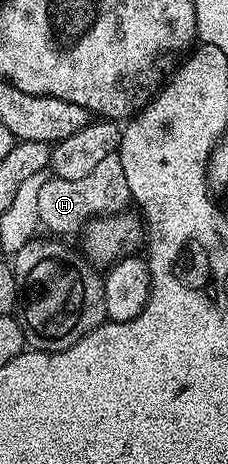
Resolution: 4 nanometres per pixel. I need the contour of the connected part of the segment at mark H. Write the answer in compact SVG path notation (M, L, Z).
M113 154L102 158L102 162L98 162L98 166L90 170L90 174L86 174L86 178L67 180L52 176L46 182L42 182L42 191L38 193L38 218L45 229L49 228L52 231L49 233L64 238L67 232L79 233L89 220L95 220L101 216L115 216L116 213L125 211L131 204L132 195L130 186L126 182L126 174L122 170L122 162L119 155Z

